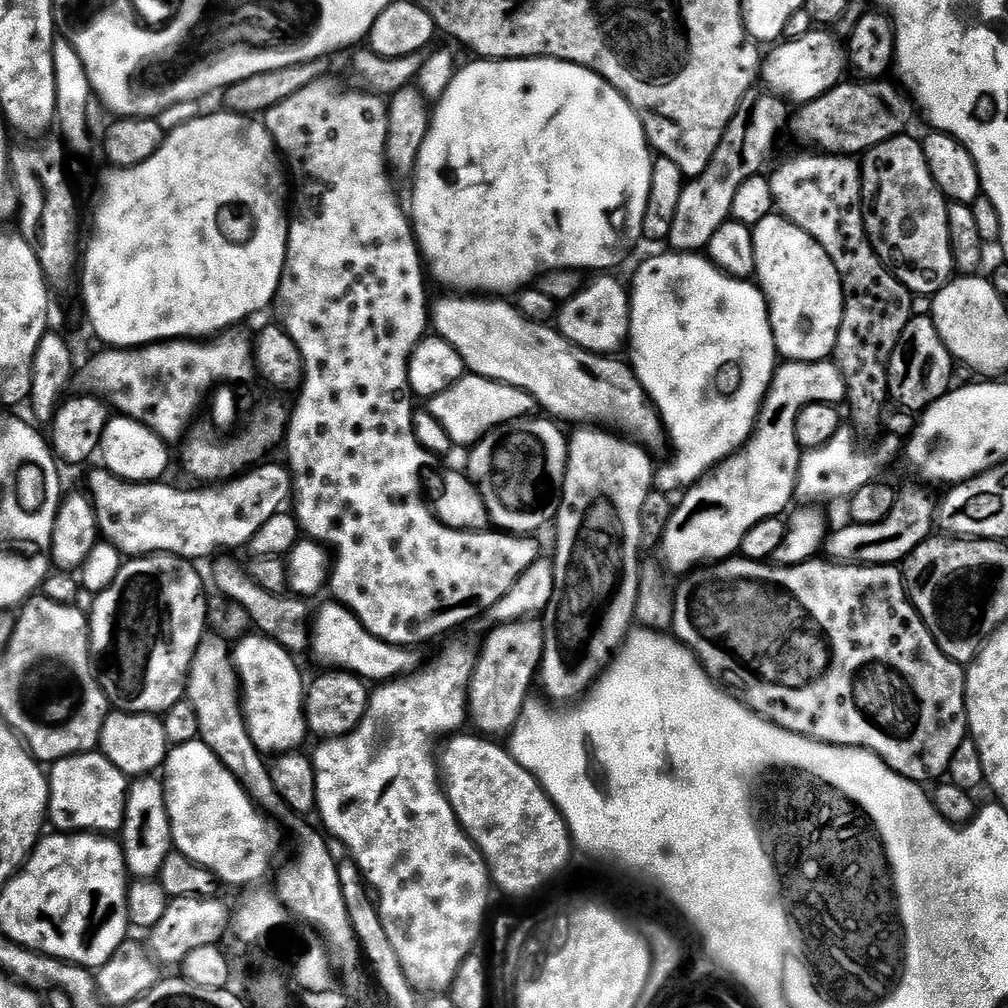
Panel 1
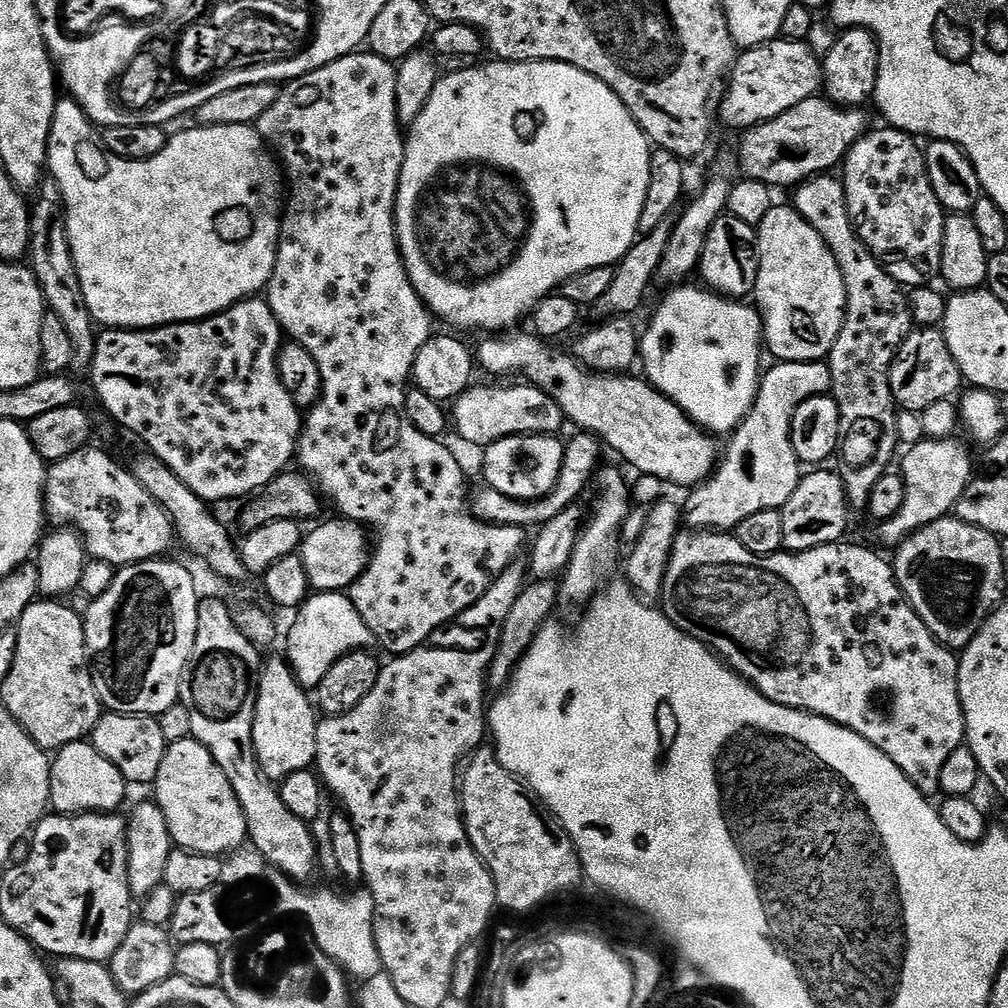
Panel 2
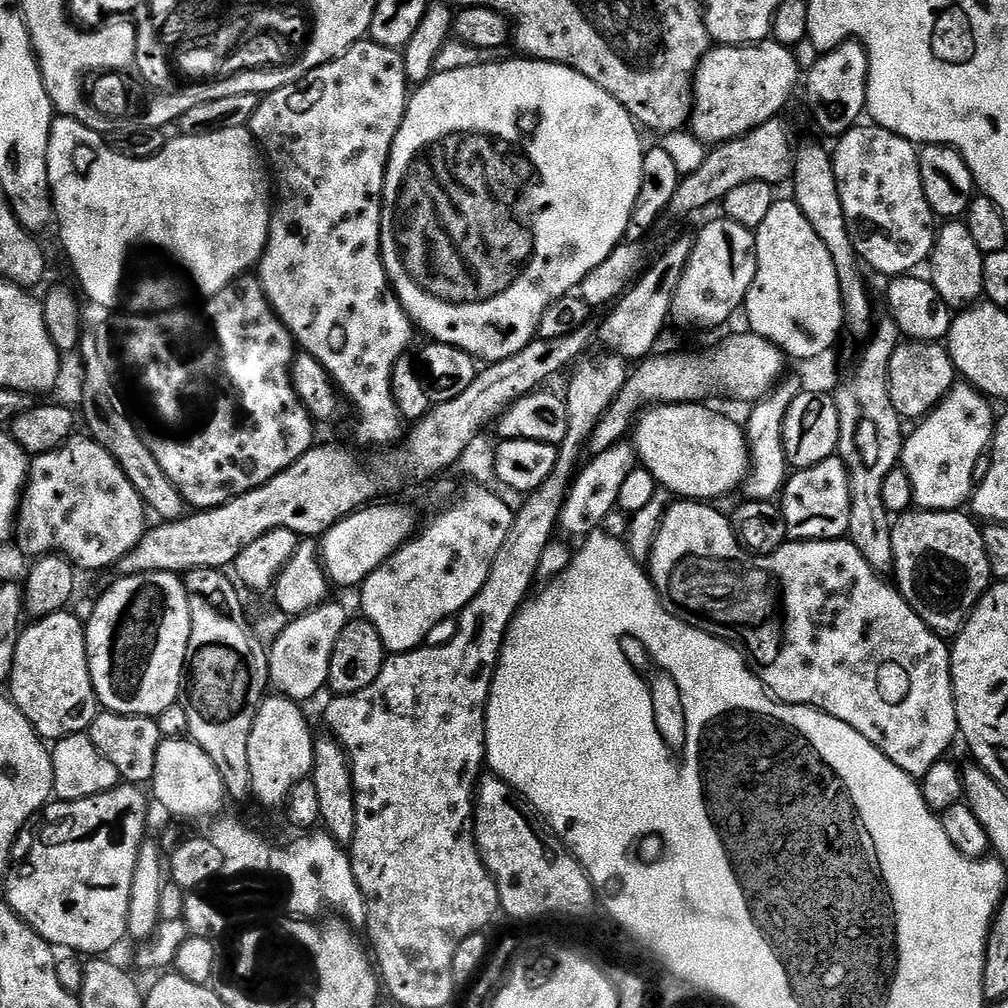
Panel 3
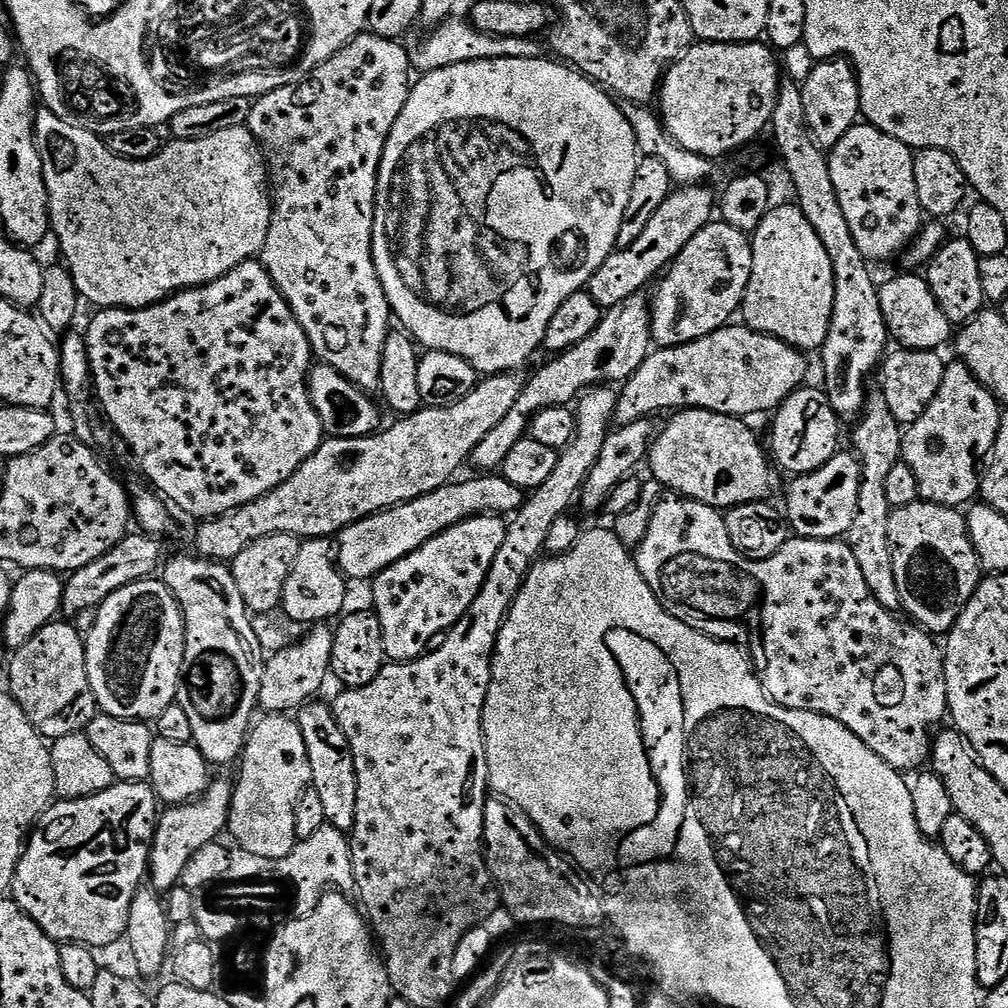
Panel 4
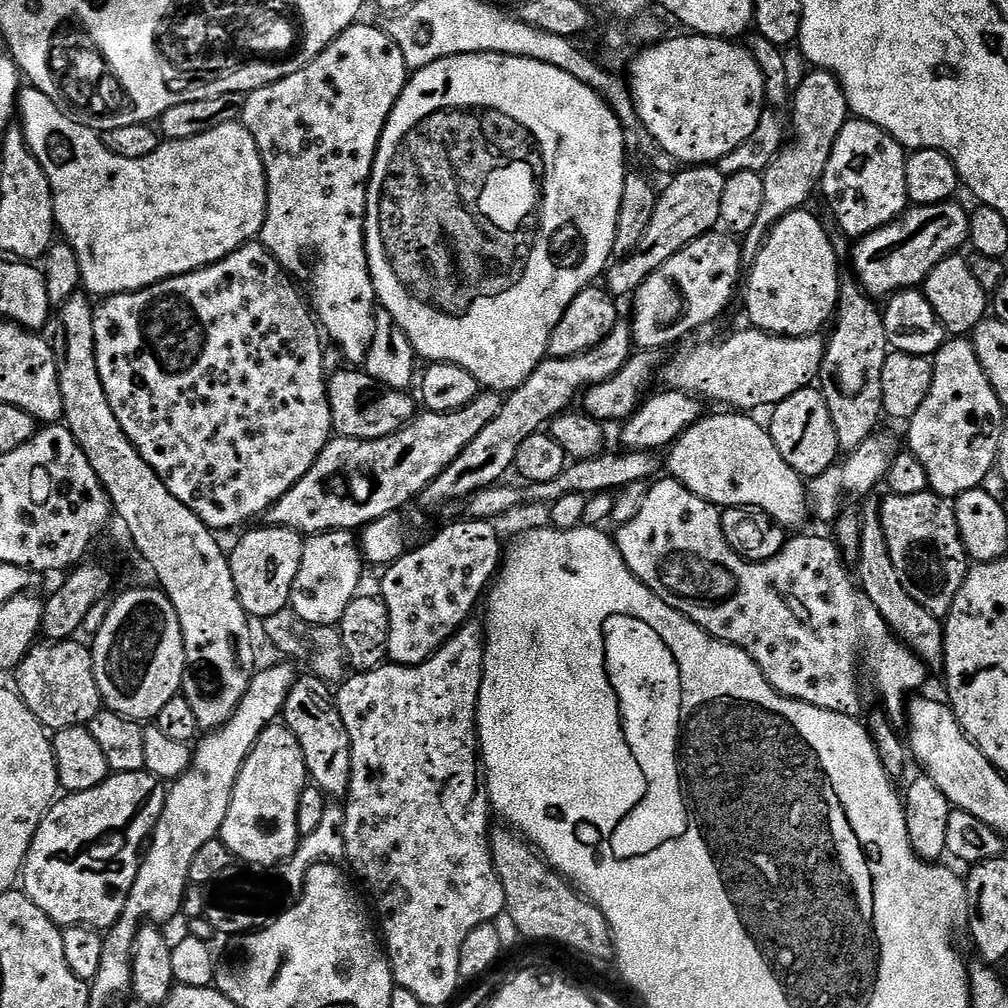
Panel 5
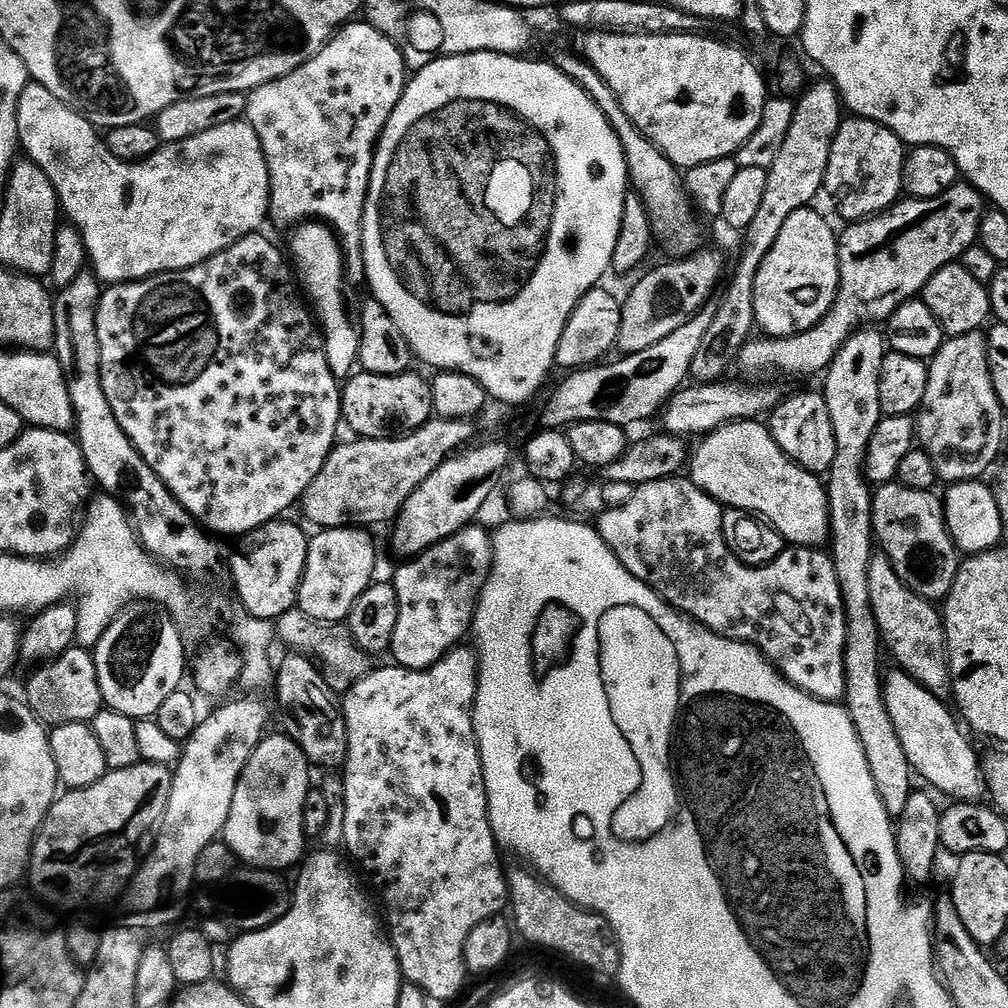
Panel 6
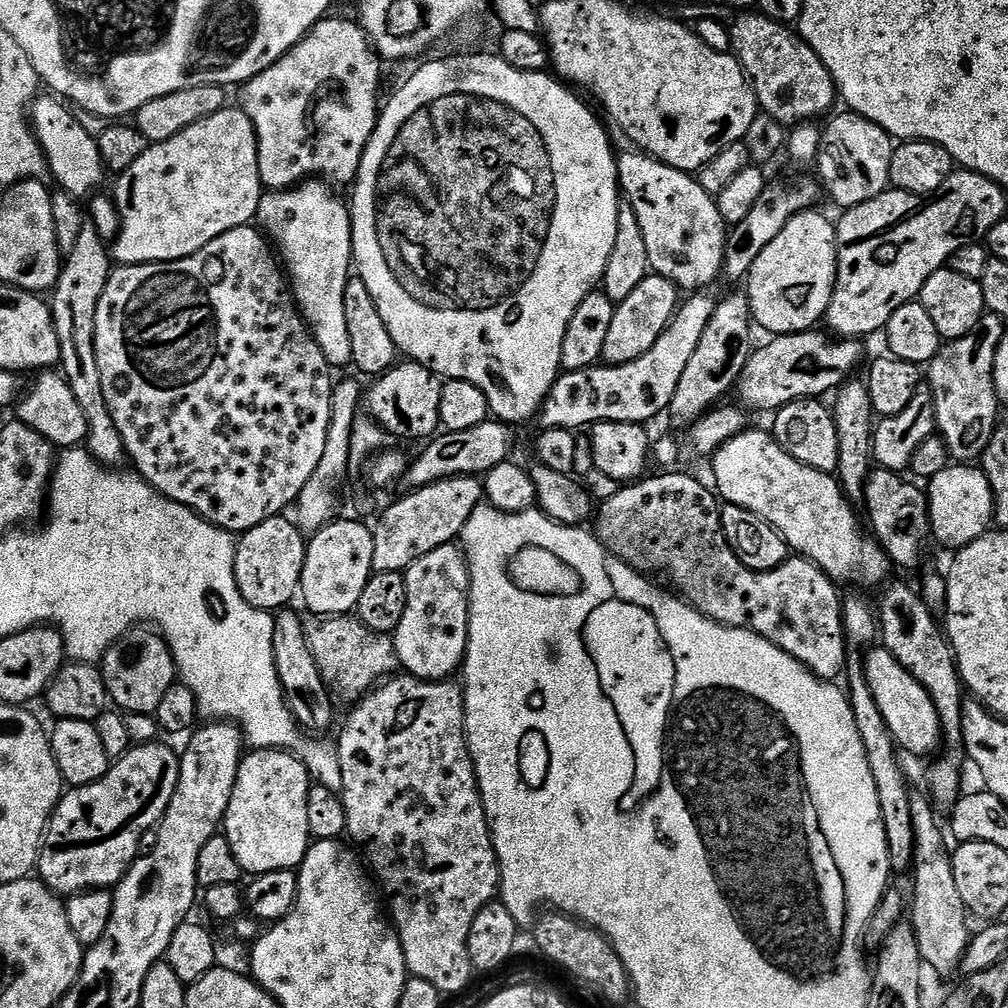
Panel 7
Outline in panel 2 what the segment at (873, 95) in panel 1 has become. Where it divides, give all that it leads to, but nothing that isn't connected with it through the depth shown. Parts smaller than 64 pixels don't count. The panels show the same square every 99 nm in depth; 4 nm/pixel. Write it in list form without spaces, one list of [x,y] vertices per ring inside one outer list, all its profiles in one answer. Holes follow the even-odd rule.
[[[817,94],[806,102],[798,102],[786,114],[776,116],[773,120],[763,121],[745,131],[738,149],[739,171],[749,180],[757,180],[768,185],[773,190],[779,188],[791,189],[793,186],[811,180],[814,176],[828,174],[832,167],[839,165],[848,152],[869,131],[868,116],[856,106],[841,106],[833,104],[823,95]]]

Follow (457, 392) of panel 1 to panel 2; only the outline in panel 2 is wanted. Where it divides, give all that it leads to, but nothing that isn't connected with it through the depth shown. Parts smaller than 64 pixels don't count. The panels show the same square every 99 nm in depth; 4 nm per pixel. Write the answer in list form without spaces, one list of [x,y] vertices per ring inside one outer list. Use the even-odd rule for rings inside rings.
[[[527,382],[519,383],[513,388],[476,388],[477,386],[472,386],[467,392],[457,396],[450,408],[450,420],[454,425],[454,432],[456,428],[457,434],[466,443],[477,444],[477,449],[480,450],[507,436],[551,436],[559,433],[559,428],[566,424],[564,411],[550,398],[550,394],[546,394],[540,388],[533,388]]]

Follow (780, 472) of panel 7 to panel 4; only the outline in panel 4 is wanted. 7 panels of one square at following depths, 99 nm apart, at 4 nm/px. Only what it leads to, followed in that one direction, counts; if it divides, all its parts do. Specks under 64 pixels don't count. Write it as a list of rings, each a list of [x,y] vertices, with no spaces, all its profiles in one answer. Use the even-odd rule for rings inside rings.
[[[686,408],[675,413],[676,416],[664,429],[659,429],[658,435],[651,443],[650,461],[652,460],[652,472],[665,484],[668,488],[673,488],[673,493],[679,494],[681,497],[696,500],[700,504],[708,504],[711,508],[717,510],[727,510],[736,508],[739,504],[750,504],[753,502],[764,502],[769,499],[768,495],[772,492],[772,468],[769,453],[760,445],[760,440],[747,428],[743,419],[735,416],[726,416],[718,412],[708,412],[705,408]]]

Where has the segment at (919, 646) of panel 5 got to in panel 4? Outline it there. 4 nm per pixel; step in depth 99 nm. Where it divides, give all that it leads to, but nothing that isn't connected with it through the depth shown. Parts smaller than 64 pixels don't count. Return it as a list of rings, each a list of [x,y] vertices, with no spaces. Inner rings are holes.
[[[878,390],[869,391],[864,411],[855,424],[851,447],[860,462],[860,493],[858,514],[854,514],[846,543],[862,570],[862,578],[866,578],[866,586],[870,586],[884,608],[896,610],[900,608],[900,595],[894,578],[894,558],[890,554],[890,514],[893,508],[886,502],[886,477],[902,460],[902,426],[894,414],[890,414],[890,406],[886,406],[886,398]]]

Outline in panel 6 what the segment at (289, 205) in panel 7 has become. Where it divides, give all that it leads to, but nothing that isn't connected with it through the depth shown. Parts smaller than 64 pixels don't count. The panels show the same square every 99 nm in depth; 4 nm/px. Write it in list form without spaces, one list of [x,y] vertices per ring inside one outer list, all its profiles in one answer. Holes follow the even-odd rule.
[[[304,222],[297,228],[300,229],[292,236],[290,260],[302,288],[302,283],[304,283],[303,291],[306,296],[306,291],[308,291],[307,299],[310,304],[310,299],[312,299],[311,307],[322,329],[324,349],[330,370],[337,382],[344,382],[353,375],[360,358],[360,334],[357,325],[353,321],[352,324],[348,321],[348,312],[344,309],[345,253],[342,251],[342,244],[337,233],[329,225],[323,222]]]

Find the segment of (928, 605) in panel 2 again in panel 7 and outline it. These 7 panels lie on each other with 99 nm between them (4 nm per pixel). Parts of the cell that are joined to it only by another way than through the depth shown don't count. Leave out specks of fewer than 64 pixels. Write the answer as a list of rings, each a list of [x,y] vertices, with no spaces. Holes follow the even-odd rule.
[[[877,467],[869,471],[864,483],[862,505],[868,511],[868,520],[872,523],[871,535],[875,543],[884,549],[889,561],[900,568],[912,568],[920,560],[924,547],[930,544],[930,525],[928,523],[928,498],[911,484],[911,479],[903,480],[903,475],[888,472]]]

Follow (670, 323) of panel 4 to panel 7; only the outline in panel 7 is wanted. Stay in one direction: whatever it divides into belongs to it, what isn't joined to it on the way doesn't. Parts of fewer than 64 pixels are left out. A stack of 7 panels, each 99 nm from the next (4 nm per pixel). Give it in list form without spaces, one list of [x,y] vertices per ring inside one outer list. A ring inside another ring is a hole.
[[[650,274],[623,302],[616,305],[616,313],[610,321],[610,330],[606,334],[606,342],[602,345],[600,360],[605,365],[619,365],[634,362],[656,342],[664,331],[668,329],[678,309],[676,302],[678,289],[666,278]]]

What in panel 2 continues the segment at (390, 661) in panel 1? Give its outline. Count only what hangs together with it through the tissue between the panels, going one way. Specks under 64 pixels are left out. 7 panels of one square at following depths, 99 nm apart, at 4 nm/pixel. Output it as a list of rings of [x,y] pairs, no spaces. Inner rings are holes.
[[[343,591],[316,592],[300,605],[295,613],[296,621],[288,632],[288,656],[286,663],[305,690],[314,690],[322,682],[326,670],[351,652],[373,647],[372,631],[362,622],[362,614],[354,606],[351,595]]]

